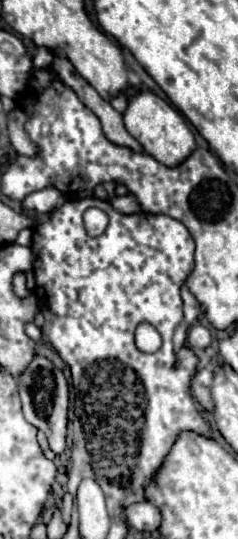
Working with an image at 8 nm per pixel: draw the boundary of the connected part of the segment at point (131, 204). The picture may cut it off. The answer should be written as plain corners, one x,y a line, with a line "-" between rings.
133,194
129,196
115,196
111,198
111,206
121,212
121,214
135,214
135,212
141,212
141,206
137,202
137,198

